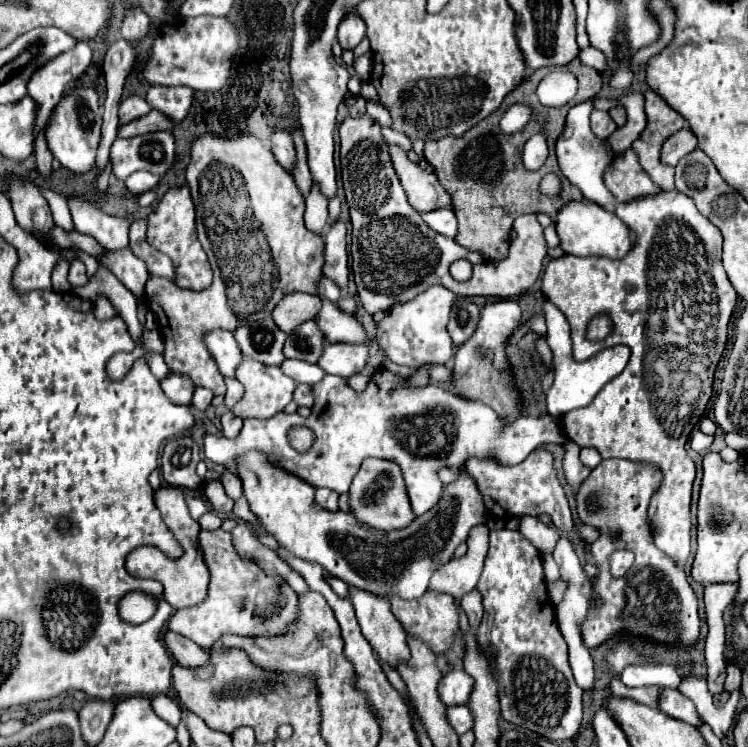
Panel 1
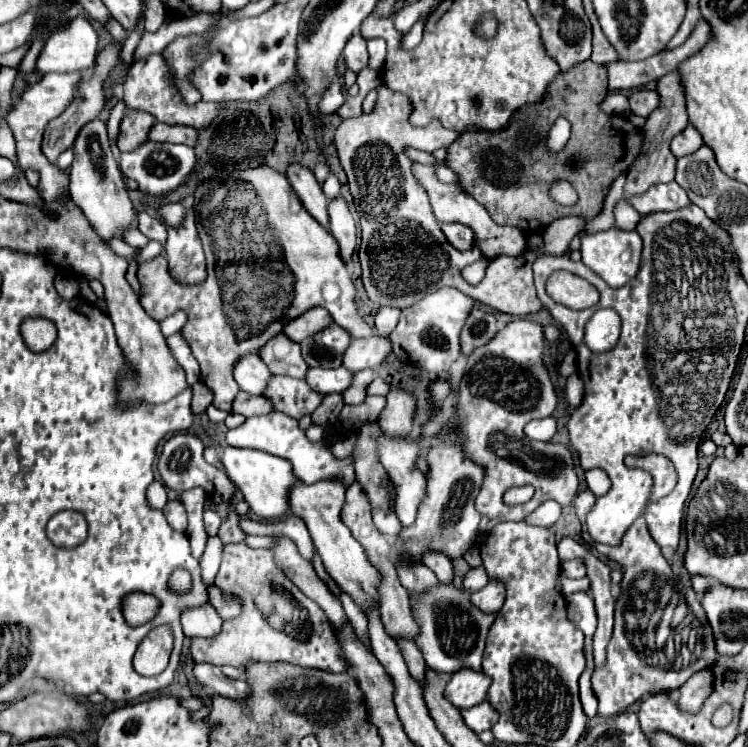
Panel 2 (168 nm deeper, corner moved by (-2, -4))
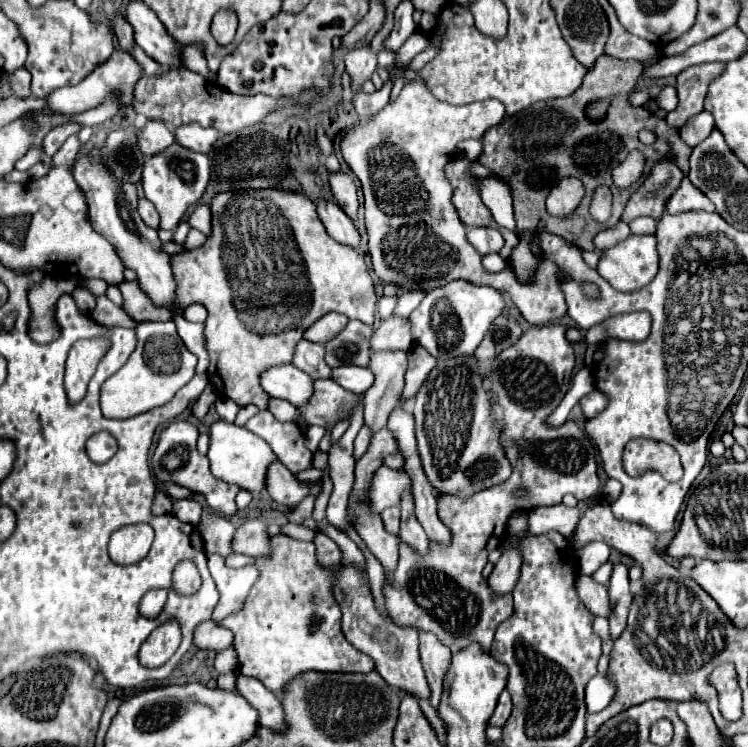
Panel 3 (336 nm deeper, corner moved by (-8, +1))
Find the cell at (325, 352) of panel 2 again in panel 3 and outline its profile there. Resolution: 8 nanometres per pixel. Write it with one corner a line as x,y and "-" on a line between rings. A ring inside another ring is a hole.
350,320
340,332
340,336
334,336
324,344
324,360
330,368
334,366
344,366
344,364
354,364
354,366
368,366
370,360
370,350
368,350
368,340
372,336
372,326
366,326
360,320

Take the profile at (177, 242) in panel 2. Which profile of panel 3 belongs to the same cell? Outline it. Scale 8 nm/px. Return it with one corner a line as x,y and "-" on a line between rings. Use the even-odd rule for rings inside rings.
190,230
188,232
188,238
186,238
186,242
184,242
184,250
196,250
196,248
200,248
202,244
204,244
204,240
206,240
206,234
202,234
200,230

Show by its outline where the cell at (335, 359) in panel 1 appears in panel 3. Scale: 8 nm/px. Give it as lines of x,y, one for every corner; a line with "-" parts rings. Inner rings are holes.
390,316
382,322
380,328
374,330
370,348
372,354
376,352
396,352
396,350
410,350
412,340
410,340
410,324
406,318

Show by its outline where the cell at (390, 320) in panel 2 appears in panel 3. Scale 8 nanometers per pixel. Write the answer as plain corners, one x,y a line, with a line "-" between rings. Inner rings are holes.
412,290
412,292
398,292
398,300
396,300
396,308
394,314
396,316
410,316
410,312
420,304
424,296
424,290

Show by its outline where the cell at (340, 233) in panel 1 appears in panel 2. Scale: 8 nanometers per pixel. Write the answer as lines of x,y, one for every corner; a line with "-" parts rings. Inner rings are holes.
342,195
334,197
328,203
328,213
330,213
330,233
340,245
342,259
348,263
356,247
356,225
354,225
354,217
350,215
346,199

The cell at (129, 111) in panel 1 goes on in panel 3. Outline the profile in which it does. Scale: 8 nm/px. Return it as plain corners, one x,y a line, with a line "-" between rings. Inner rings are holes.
148,120
142,128
136,130
136,138
138,138
138,148
140,152
144,152
144,156
152,156
174,144
172,130
160,120

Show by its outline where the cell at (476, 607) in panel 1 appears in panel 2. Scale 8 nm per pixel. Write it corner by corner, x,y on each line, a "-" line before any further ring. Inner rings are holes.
490,579
488,585
476,593
472,593
470,597
474,601
474,605
478,609
482,609
484,613
494,613
494,611
500,611
502,605
504,605
504,599
506,599
506,587
502,581
496,581
496,579

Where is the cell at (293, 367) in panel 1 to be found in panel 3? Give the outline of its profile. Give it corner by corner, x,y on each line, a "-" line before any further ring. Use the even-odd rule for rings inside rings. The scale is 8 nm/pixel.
352,366
334,368
332,378
342,388
348,388
350,392
356,392
356,394
364,394
374,382
374,374
368,368
352,368

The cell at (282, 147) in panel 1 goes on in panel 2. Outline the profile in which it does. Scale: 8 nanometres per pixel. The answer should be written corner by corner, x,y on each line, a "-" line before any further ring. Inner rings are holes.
290,165
288,167
288,179
290,185
294,187
296,195
300,197
302,205
306,207
306,211
324,227
330,227
330,219
328,219
328,199
322,193
322,187
318,185
314,173
308,167
300,167
300,165

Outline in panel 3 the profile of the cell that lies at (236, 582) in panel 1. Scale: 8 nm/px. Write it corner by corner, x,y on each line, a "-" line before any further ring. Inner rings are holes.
272,536
270,538
270,554
262,558
230,554
226,558
230,568
240,568
244,564
256,564
260,568
260,576
252,586
248,600
240,614
228,616
228,628
234,632
234,650
240,658
238,670
244,676
258,678
268,690
280,692
288,680
302,674
304,670
318,672
362,672
368,674
374,670
374,662
370,656
358,652
340,630
340,606
332,596
332,570
324,570
316,564
316,548
312,542
298,542
288,536

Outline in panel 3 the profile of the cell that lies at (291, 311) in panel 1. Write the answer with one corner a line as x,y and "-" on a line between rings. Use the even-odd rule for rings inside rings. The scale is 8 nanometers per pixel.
328,312
324,314
324,318
316,320
306,332
304,332
304,338
310,340
310,342
328,342
332,340
344,326
346,326
348,318
344,318
344,314
338,314
338,312

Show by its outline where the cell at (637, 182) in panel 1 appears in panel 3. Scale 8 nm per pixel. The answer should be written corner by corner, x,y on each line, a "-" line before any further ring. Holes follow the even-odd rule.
684,176
680,182
680,188
668,198
666,212
668,214
680,214
680,212
688,212
688,210
714,212
714,204
698,188
694,188
692,182

